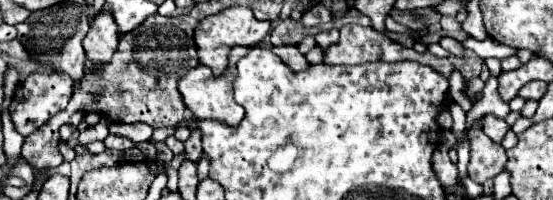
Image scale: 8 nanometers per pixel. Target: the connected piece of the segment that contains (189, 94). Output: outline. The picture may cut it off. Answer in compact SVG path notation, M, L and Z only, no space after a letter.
M242 46L242 48L234 48L234 52L230 52L230 68L228 68L226 76L216 78L216 76L212 76L212 72L210 72L208 66L200 64L198 68L194 68L194 72L188 72L186 78L180 80L178 90L182 92L184 104L192 112L194 118L198 118L198 120L218 120L218 122L228 124L228 126L238 126L240 124L240 120L244 118L244 108L236 104L234 94L232 94L232 90L234 90L232 84L236 80L236 62L240 58L244 58L250 50L252 48Z

